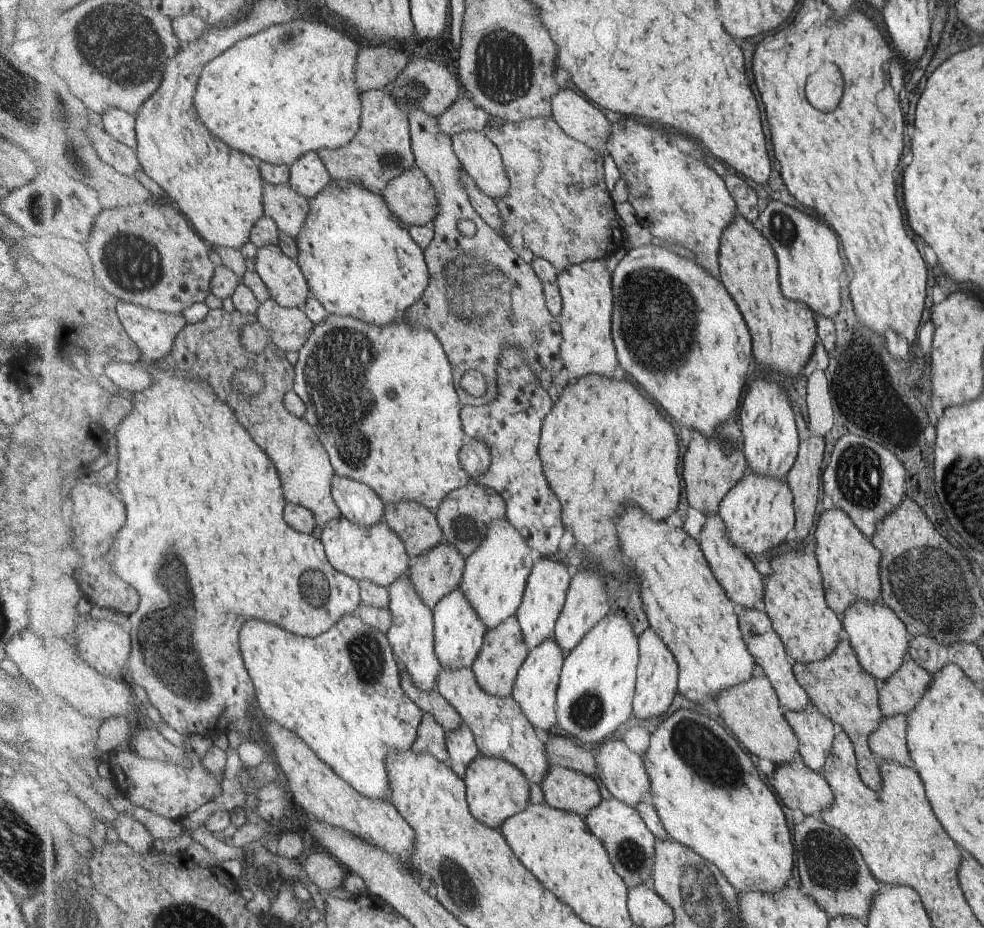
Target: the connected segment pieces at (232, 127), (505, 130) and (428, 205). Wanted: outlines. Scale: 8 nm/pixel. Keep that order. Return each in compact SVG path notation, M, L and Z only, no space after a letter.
M302 19L295 20L293 24L285 22L279 26L277 24L269 26L267 30L261 30L258 34L253 34L250 38L237 42L235 46L231 46L221 56L207 64L202 77L199 78L197 92L195 92L195 110L198 111L201 122L211 132L215 132L219 138L223 138L226 144L231 144L231 148L241 150L258 161L292 167L305 154L313 151L319 152L321 149L338 150L348 146L359 133L362 126L362 94L358 90L356 73L360 50L361 48L347 36L347 33L343 34L343 32L331 28L329 24L323 24L323 22Z
M499 117L491 119L493 122L485 124L482 132L502 152L505 172L511 176L511 191L494 198L505 225L505 239L511 247L517 251L529 250L534 257L549 260L559 272L591 259L605 259L624 248L621 234L623 224L605 186L601 152L568 135L554 118L529 118L519 123L504 121Z
M418 167L411 168L411 170L401 174L398 178L393 178L382 195L386 199L390 210L394 212L394 215L402 225L408 229L416 225L433 224L435 218L439 216L437 194L435 194L434 187L423 173L423 170Z

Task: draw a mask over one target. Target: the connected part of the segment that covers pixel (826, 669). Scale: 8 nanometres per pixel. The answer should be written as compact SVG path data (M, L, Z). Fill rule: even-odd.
M844 636L835 652L825 660L811 664L794 663L794 668L795 677L810 695L811 703L823 716L831 718L835 725L839 724L851 738L858 755L858 770L866 786L875 792L883 790L881 760L870 746L871 734L880 728L884 718L880 682L863 668L850 640Z

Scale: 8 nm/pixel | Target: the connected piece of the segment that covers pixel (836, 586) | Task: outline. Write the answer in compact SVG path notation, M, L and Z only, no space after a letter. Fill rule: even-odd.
M841 509L825 511L814 532L816 556L824 579L829 607L843 616L855 602L882 601L882 552Z

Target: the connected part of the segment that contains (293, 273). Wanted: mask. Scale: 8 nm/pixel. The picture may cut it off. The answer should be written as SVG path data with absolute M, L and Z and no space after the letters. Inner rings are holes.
M275 244L259 249L255 261L272 300L284 308L303 308L311 293L297 261Z

